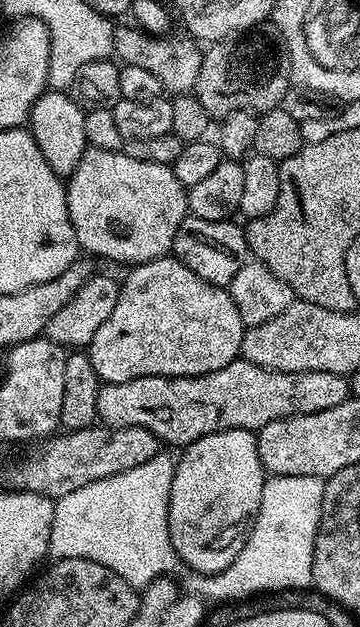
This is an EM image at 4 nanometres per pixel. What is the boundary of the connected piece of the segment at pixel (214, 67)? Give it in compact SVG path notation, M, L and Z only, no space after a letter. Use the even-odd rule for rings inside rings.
M261 24L237 37L211 43L204 50L194 93L209 119L223 120L236 110L265 112L279 107L289 85L286 44L276 26Z

